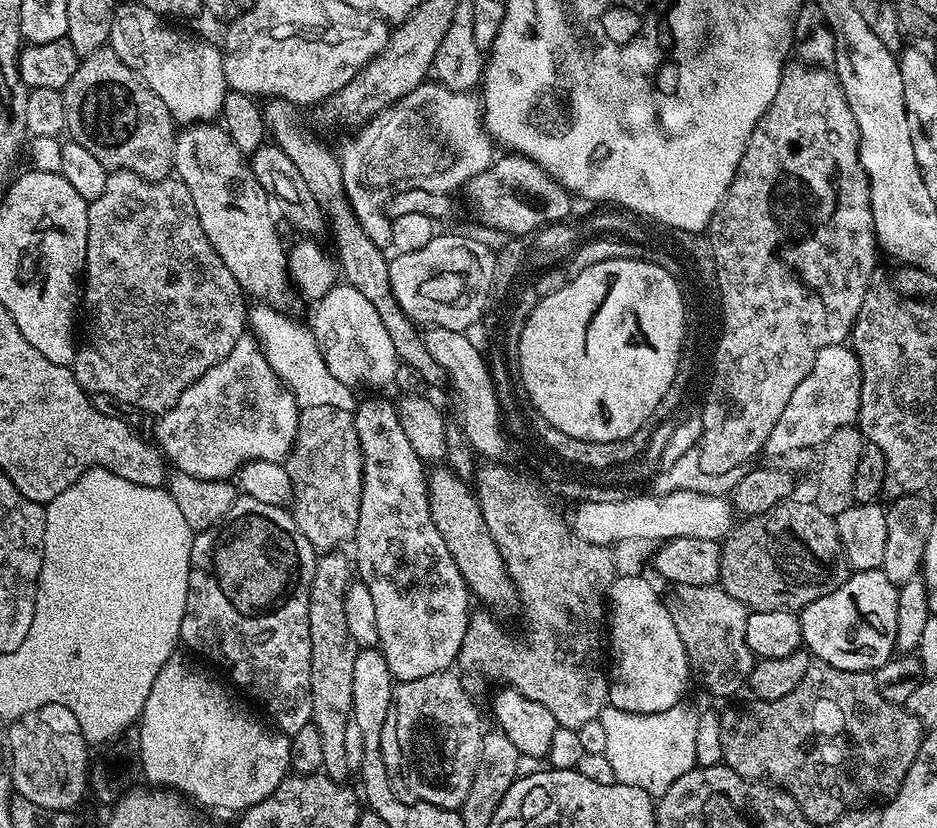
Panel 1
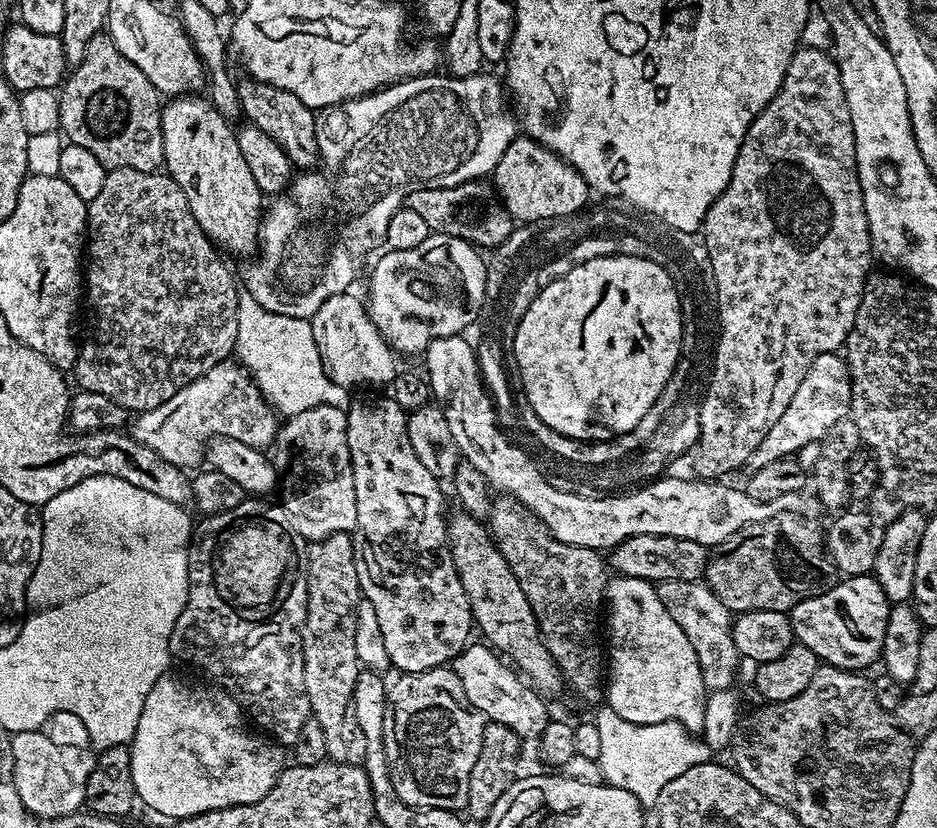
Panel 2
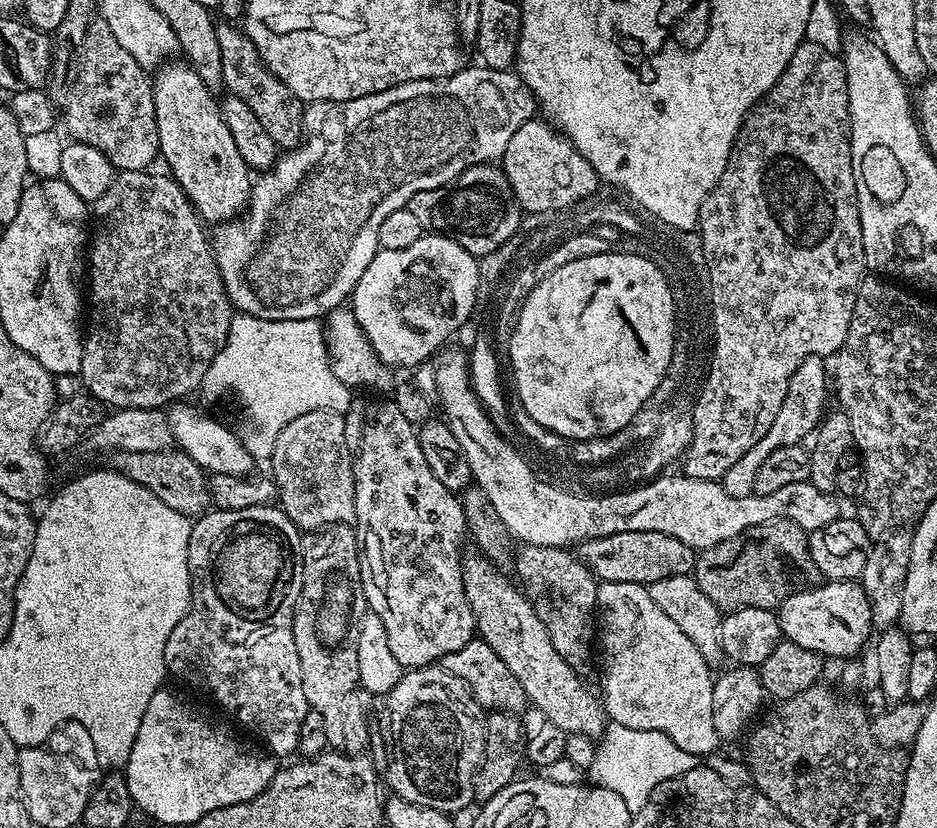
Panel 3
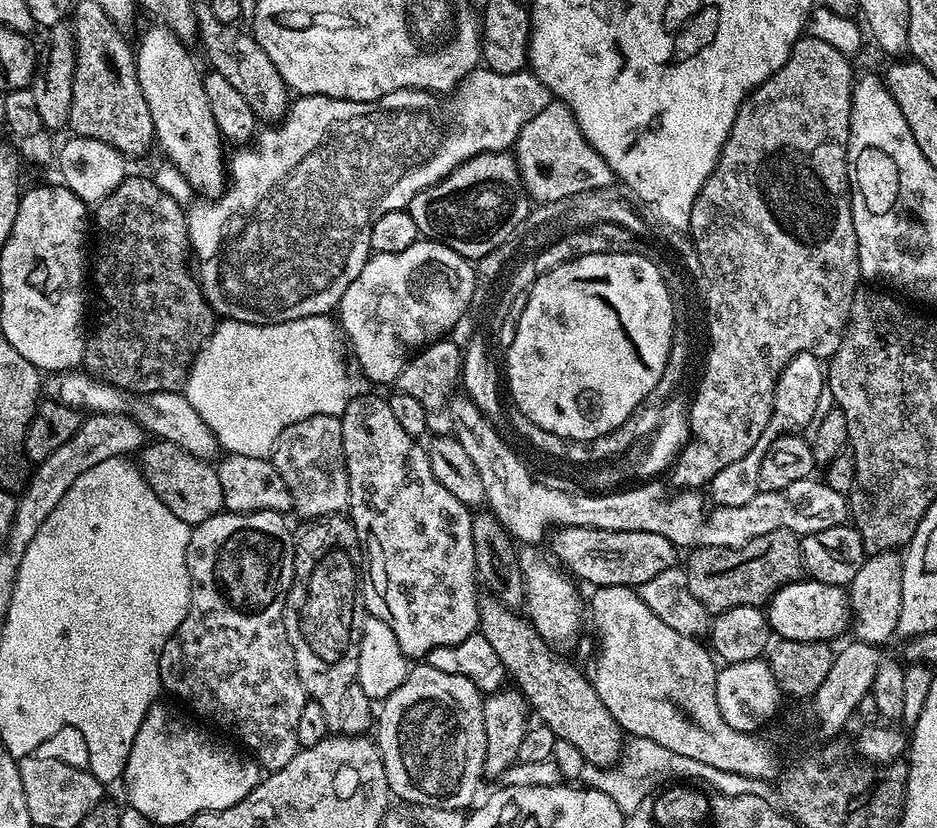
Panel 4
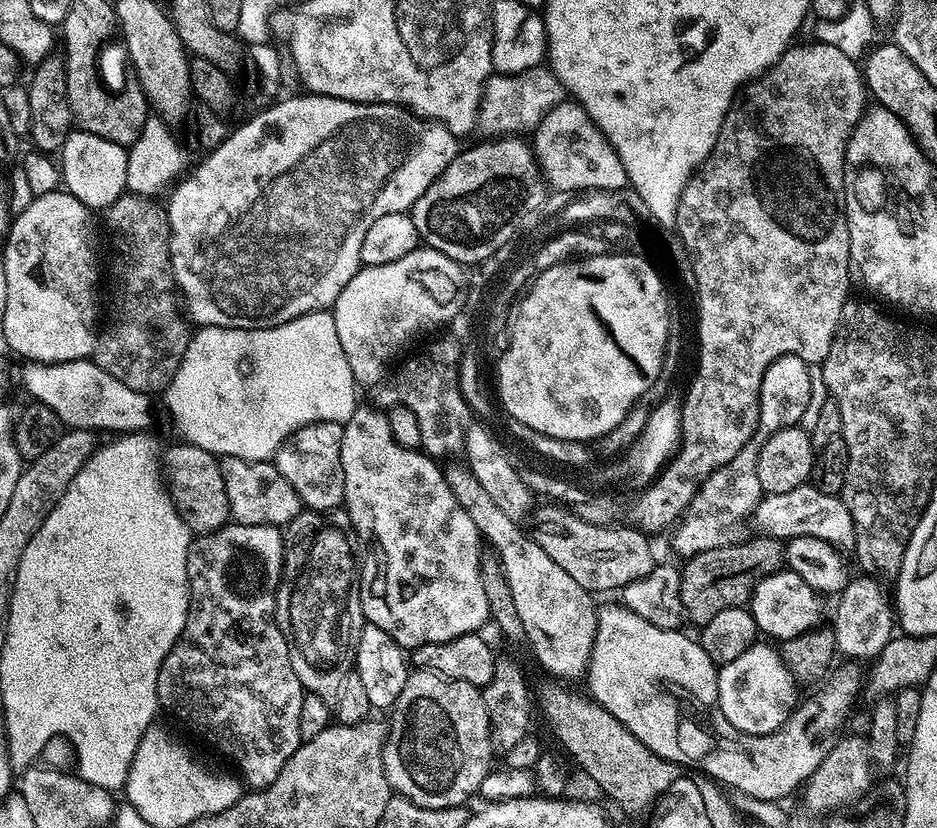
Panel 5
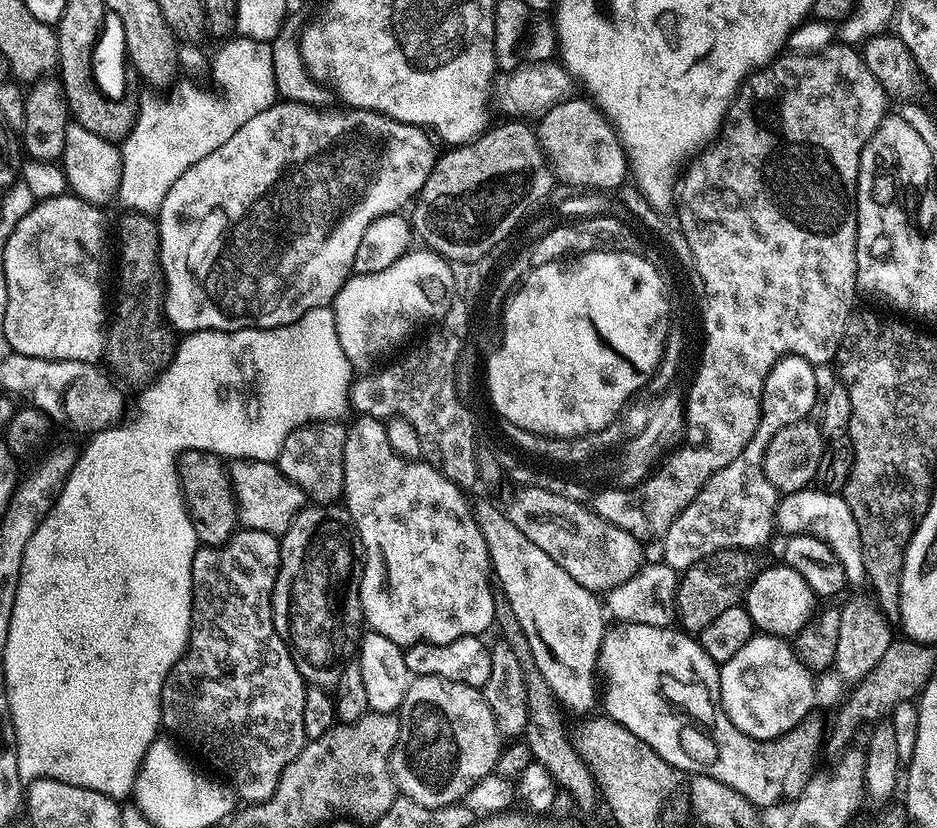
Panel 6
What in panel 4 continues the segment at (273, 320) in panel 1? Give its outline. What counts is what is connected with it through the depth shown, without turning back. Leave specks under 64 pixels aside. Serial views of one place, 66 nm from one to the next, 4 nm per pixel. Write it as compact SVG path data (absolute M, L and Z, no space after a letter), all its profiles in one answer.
M328 314L287 320L281 324L251 324L221 319L192 359L192 367L182 385L182 394L190 406L198 410L202 422L210 426L221 449L234 450L237 456L269 459L276 439L286 426L294 426L294 422L302 422L302 418L343 416L350 391L336 332L338 336L337 325Z

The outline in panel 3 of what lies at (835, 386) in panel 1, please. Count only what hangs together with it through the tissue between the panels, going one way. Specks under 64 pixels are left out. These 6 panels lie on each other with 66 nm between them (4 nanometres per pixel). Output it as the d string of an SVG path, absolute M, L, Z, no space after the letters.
M811 356L802 362L802 366L790 380L788 393L782 402L782 410L778 410L778 418L774 418L770 430L766 430L766 434L762 434L759 442L746 454L742 454L742 458L738 458L738 462L734 462L730 470L726 470L722 481L726 494L734 494L734 498L746 498L753 495L754 478L762 462L766 462L766 458L770 458L770 454L774 454L774 450L782 446L807 441L807 436L809 439L820 427L820 421L824 419L826 409L829 407L827 406L828 396L830 400L830 376L829 373L828 376L824 373L824 364L825 361L819 356Z

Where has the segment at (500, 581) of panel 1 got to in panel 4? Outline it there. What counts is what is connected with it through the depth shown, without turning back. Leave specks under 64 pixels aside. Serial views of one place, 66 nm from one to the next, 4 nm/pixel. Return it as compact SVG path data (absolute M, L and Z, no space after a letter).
M491 594L480 596L480 627L479 635L494 646L494 654L502 658L502 666L505 673L510 677L511 683L519 688L521 694L528 700L529 709L538 715L539 723L550 726L554 730L557 740L565 740L576 747L588 766L596 770L611 768L619 761L626 743L625 733L622 731L619 722L606 710L606 702L598 698L598 690L594 690L591 679L584 676L568 660L563 660L561 653L547 644L534 630L534 626L519 611L505 606L501 600L497 600Z

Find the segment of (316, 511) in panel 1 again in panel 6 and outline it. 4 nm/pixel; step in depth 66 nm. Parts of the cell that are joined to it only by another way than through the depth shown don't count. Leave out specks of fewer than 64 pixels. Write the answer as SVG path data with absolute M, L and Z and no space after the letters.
M317 422L296 428L288 435L280 451L278 467L281 474L290 478L290 482L294 482L309 501L320 506L335 505L335 500L339 501L344 495L344 451L347 437L348 429L340 422Z

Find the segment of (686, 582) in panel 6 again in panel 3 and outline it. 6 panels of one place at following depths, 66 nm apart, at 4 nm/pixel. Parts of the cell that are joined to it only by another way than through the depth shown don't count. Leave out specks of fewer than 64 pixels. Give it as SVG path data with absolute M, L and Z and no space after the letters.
M771 520L768 524L759 524L742 535L730 538L713 548L703 549L696 557L696 585L714 602L714 606L725 613L737 612L743 608L779 609L786 598L795 592L804 592L807 588L817 587L822 577L814 558L810 554L808 532L792 520Z

